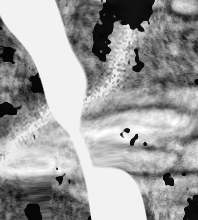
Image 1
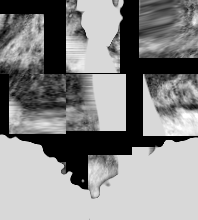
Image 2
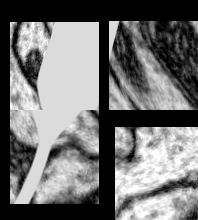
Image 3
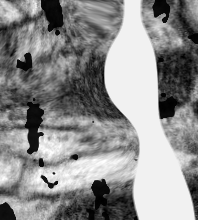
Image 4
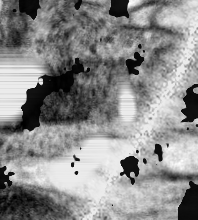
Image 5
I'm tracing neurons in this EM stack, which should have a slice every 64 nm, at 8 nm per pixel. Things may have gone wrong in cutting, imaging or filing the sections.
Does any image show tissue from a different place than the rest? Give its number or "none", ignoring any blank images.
3

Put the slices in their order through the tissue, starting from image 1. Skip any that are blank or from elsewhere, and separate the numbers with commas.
1, 5, 4, 2

